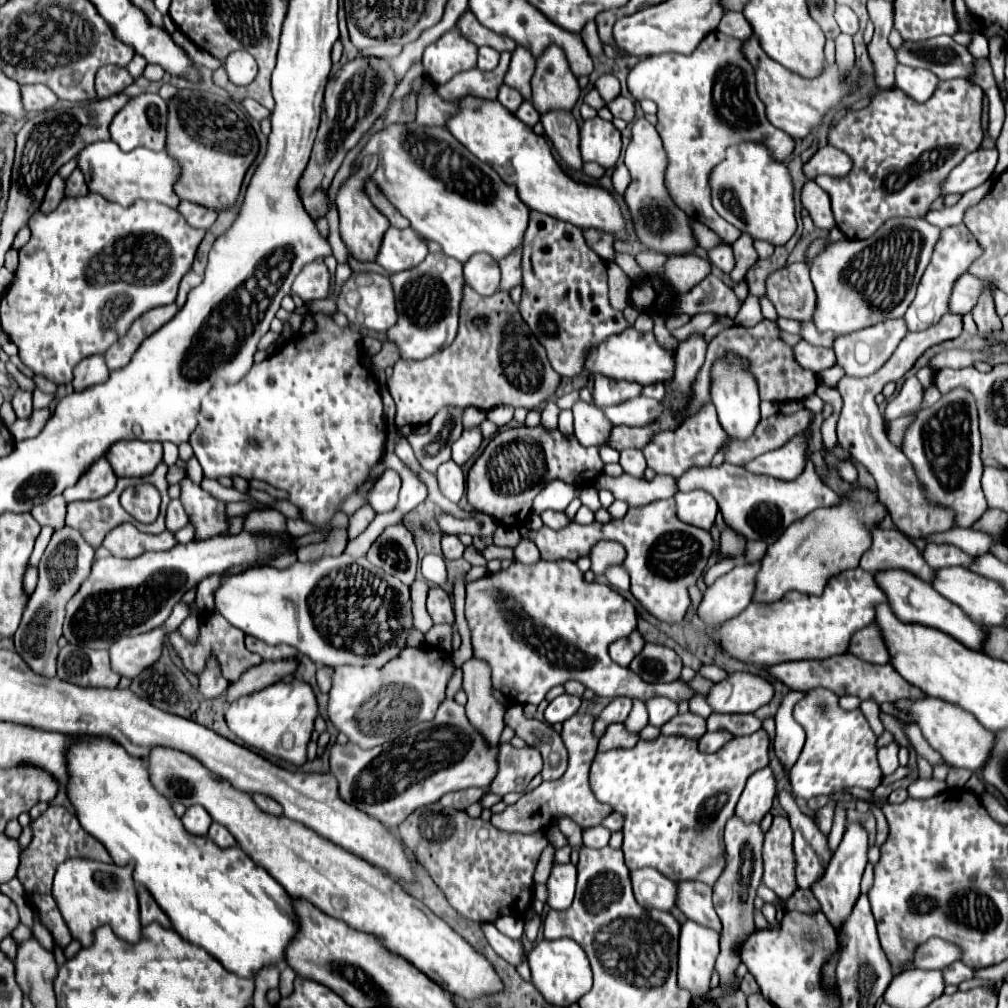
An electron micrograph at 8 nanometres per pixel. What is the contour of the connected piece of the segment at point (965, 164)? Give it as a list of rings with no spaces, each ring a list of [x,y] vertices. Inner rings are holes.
[[[979,149],[967,155],[943,183],[943,197],[951,193],[965,193],[983,185],[995,171],[999,159],[997,149]]]

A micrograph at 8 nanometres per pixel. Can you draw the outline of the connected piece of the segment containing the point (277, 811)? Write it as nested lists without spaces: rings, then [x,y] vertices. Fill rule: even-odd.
[[[253,795],[253,801],[259,805],[259,809],[263,809],[265,813],[273,813],[275,817],[281,815],[281,805],[277,801],[273,801],[267,795]]]

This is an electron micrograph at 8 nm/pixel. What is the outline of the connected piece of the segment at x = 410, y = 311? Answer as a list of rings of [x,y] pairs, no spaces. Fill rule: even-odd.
[[[429,253],[425,261],[411,271],[389,277],[395,289],[399,321],[387,331],[403,359],[425,359],[449,347],[457,335],[459,301],[463,295],[463,265],[443,253]]]

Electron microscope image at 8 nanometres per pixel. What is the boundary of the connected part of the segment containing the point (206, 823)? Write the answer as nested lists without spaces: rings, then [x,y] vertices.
[[[193,805],[185,811],[185,815],[181,817],[185,829],[193,835],[207,835],[207,829],[211,827],[213,819],[209,817],[209,813],[201,807],[201,805]]]

